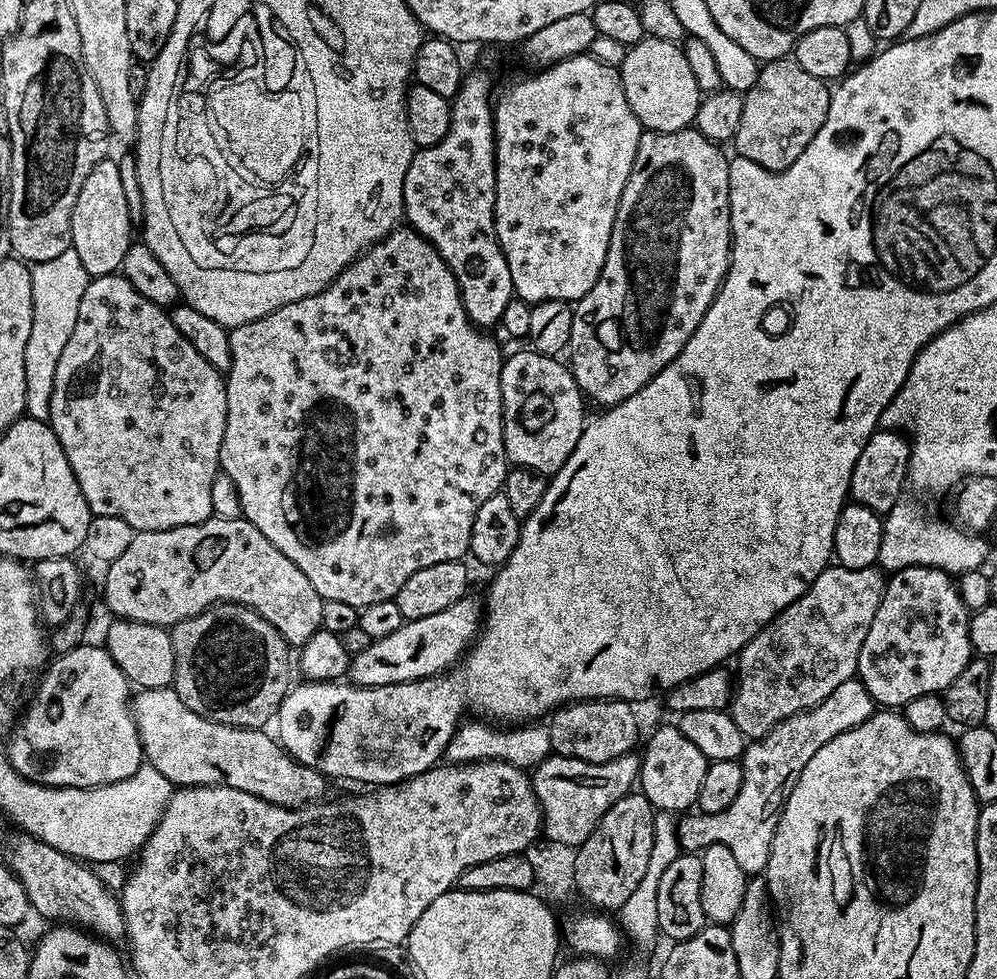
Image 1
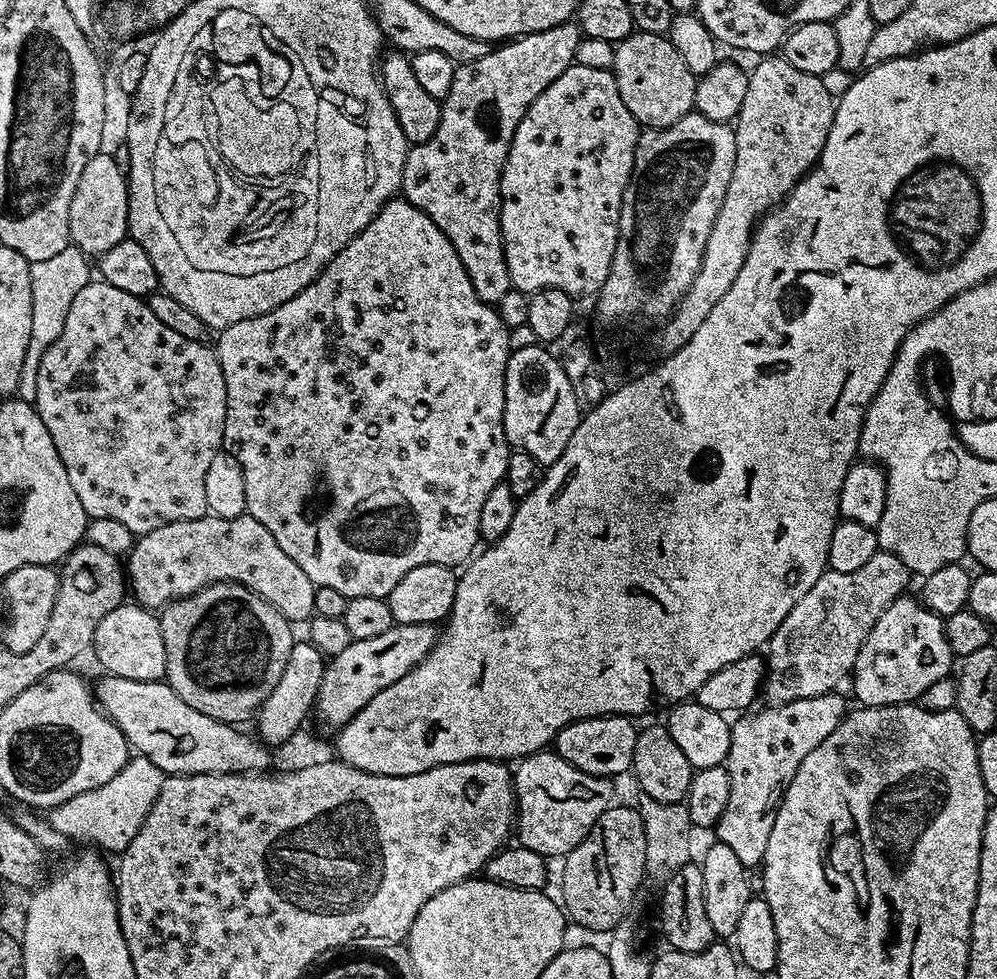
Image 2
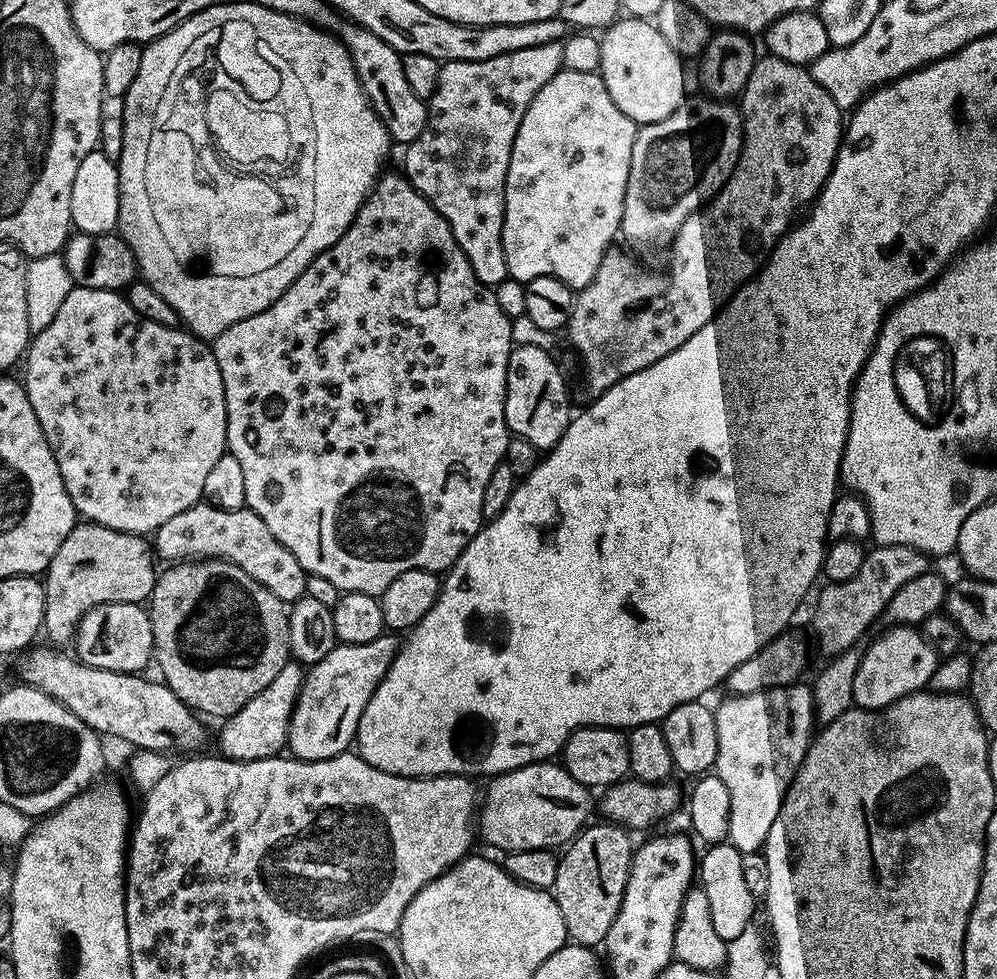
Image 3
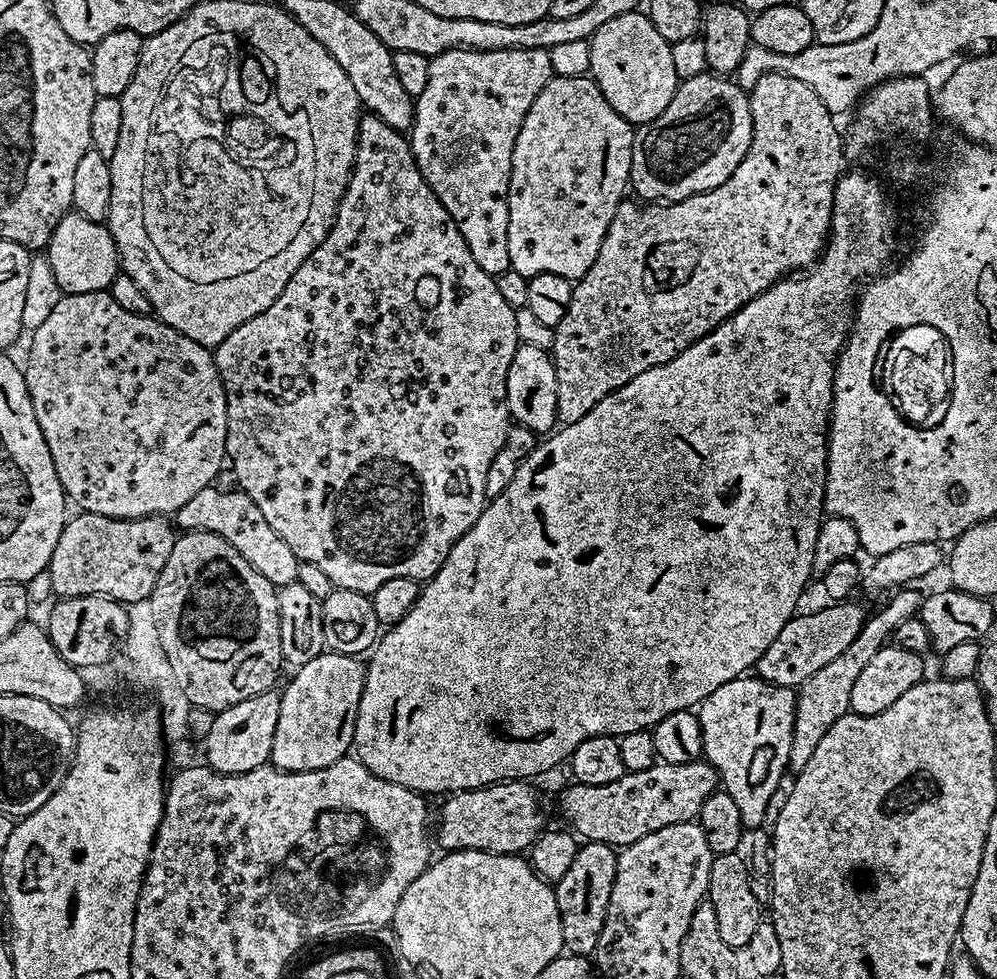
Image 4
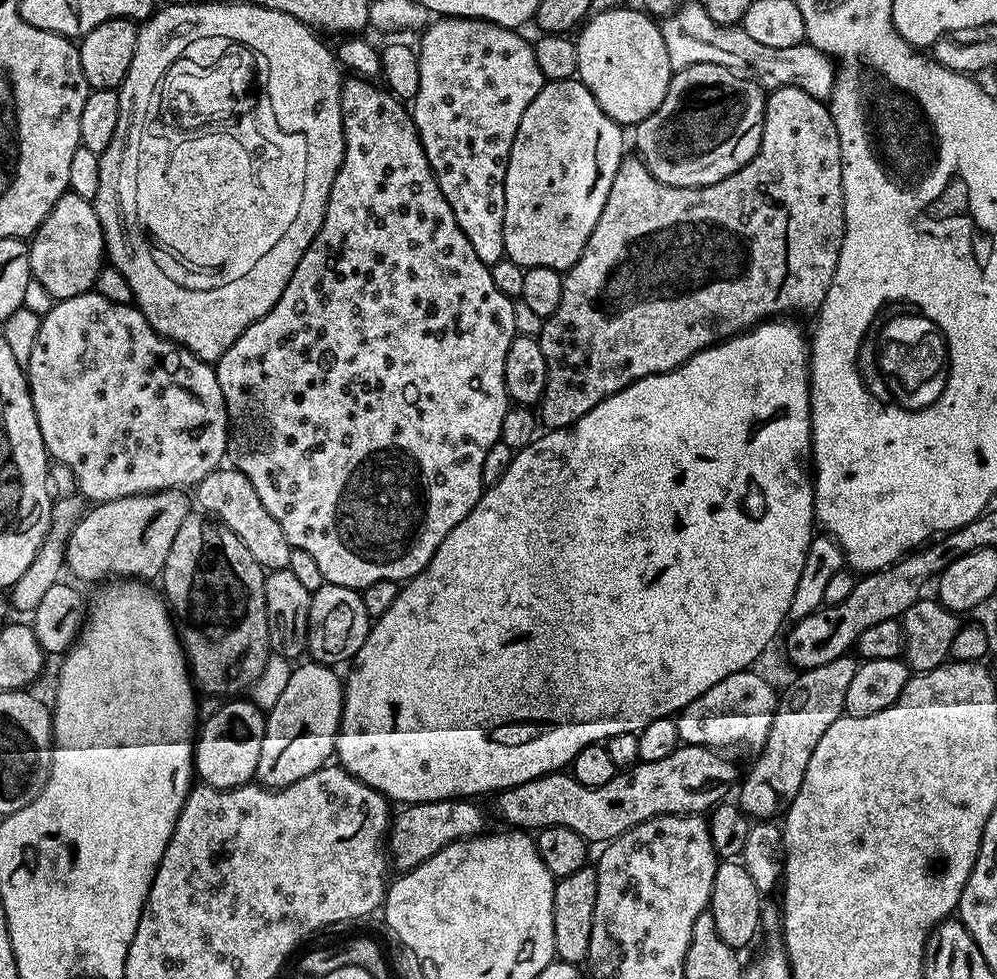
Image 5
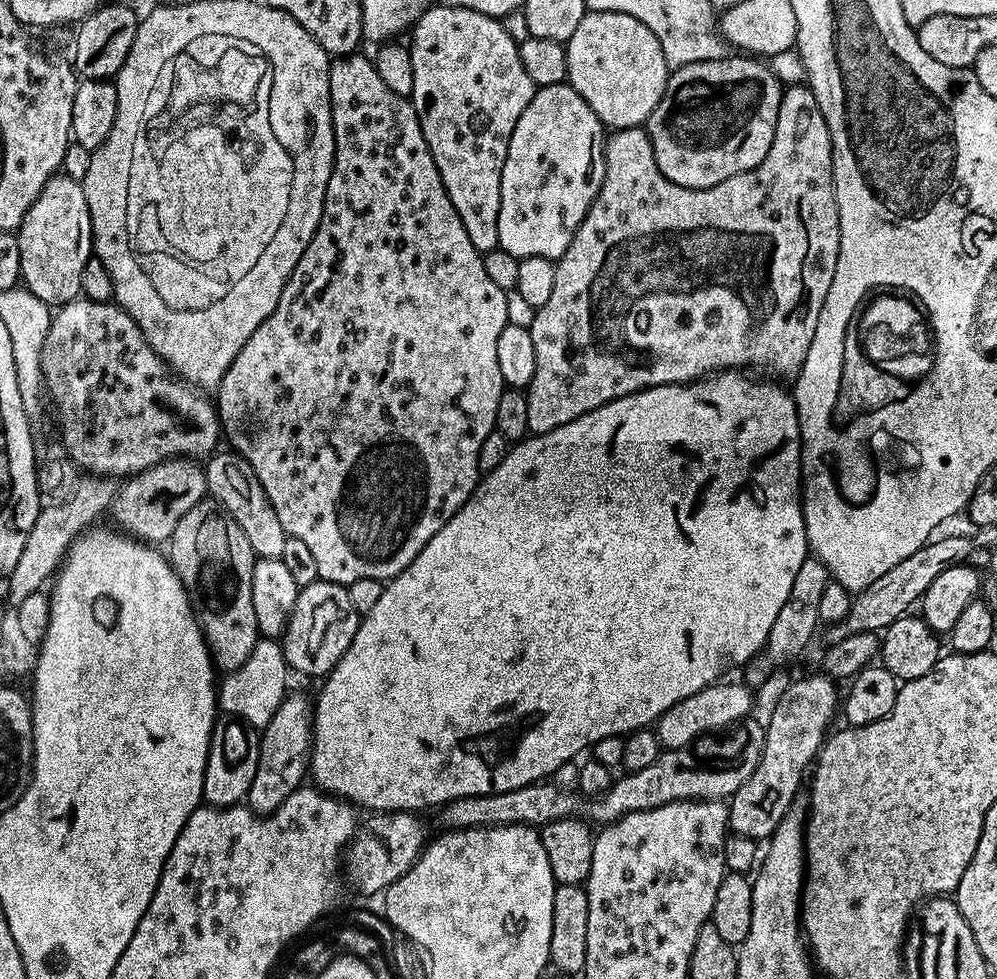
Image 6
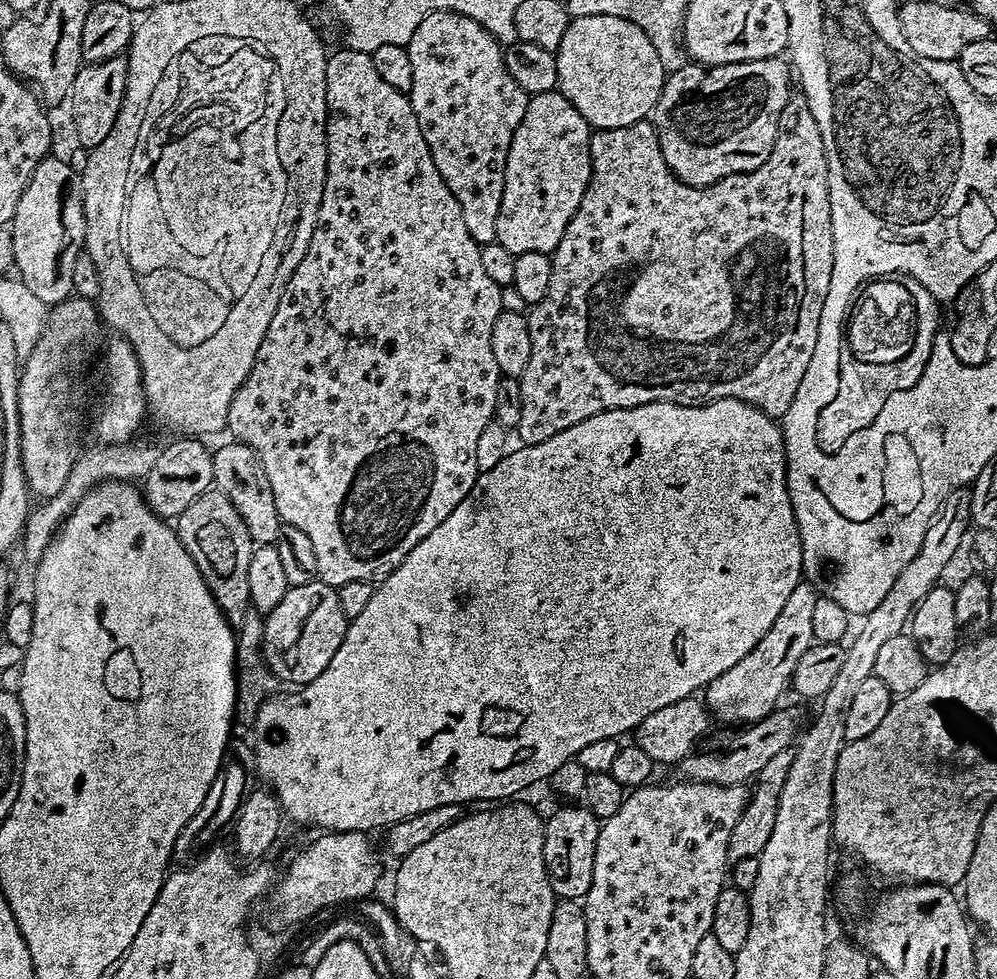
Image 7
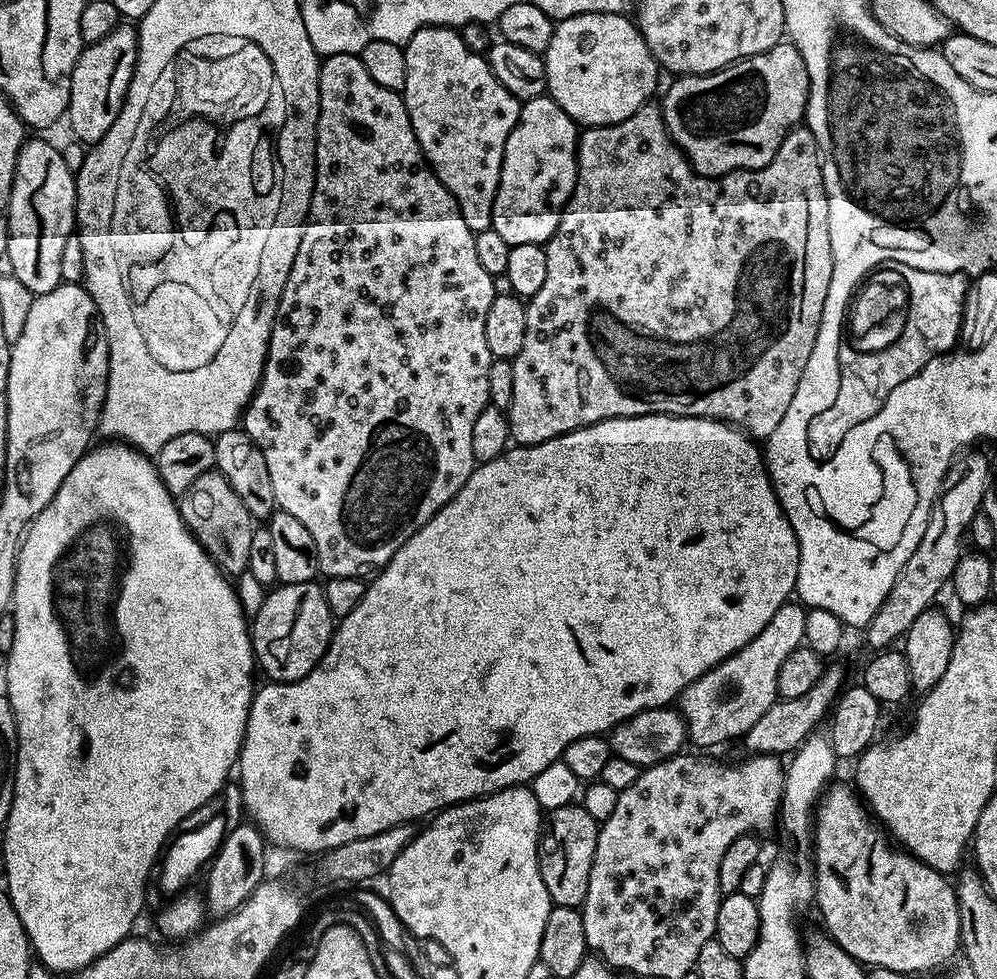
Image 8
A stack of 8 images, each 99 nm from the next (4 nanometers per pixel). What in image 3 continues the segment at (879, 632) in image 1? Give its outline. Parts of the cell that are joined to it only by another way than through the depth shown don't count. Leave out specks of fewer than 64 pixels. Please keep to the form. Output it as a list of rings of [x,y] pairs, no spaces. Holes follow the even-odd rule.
[[[888,626],[885,632],[864,648],[864,657],[858,666],[858,674],[854,674],[854,698],[853,705],[857,708],[878,709],[890,706],[910,694],[928,688],[930,674],[934,674],[938,663],[937,649],[928,641],[923,634],[912,626]]]

